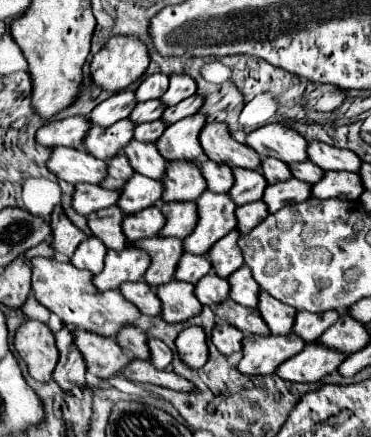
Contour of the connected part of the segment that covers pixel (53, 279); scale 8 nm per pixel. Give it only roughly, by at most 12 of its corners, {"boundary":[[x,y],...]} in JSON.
{"boundary":[[35,257],[33,295],[67,327],[117,337],[141,317],[91,271]]}

